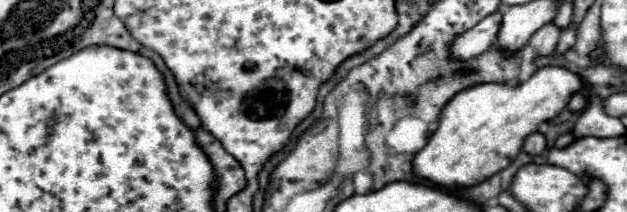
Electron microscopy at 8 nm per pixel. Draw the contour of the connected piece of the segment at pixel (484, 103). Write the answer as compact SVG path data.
M540 68L530 80L516 86L476 84L458 92L444 108L438 128L428 144L414 156L414 172L446 188L472 186L506 168L522 150L528 134L540 124L554 120L566 108L570 98L586 86L578 72L568 68Z

